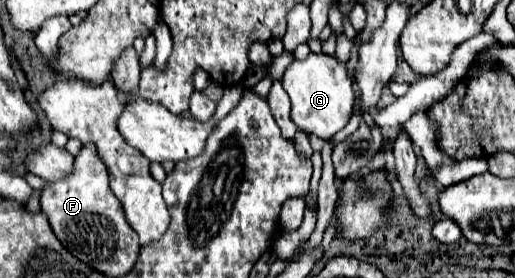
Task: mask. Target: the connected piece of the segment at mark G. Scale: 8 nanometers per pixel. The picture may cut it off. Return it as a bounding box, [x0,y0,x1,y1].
[281,53,355,139]

